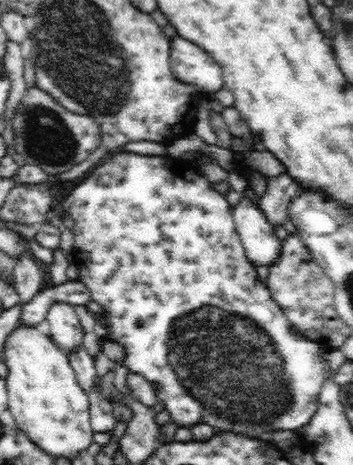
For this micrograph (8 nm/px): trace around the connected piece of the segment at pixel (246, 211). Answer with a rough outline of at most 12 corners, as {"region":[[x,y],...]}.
{"region":[[243,194],[232,215],[247,259],[279,261],[280,239]]}

